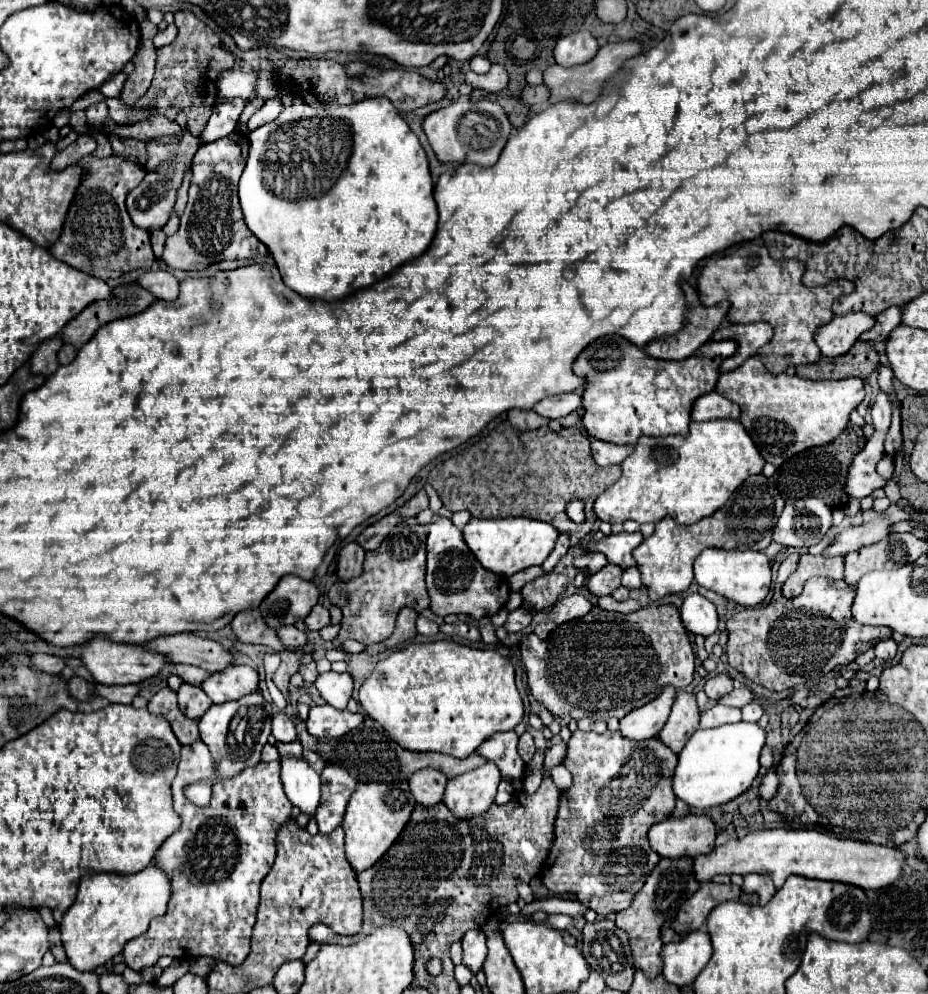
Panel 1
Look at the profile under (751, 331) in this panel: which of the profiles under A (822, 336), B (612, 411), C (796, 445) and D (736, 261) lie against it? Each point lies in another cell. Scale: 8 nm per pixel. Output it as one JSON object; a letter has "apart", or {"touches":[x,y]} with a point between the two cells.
{"A":"apart","B":{"touches":[731,355]},"C":{"touches":[740,364]},"D":{"touches":[757,321]}}

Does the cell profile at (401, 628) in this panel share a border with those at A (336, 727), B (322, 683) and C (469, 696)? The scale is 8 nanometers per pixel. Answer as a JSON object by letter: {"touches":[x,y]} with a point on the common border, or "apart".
{"A":"apart","B":"apart","C":{"touches":[398,647]}}

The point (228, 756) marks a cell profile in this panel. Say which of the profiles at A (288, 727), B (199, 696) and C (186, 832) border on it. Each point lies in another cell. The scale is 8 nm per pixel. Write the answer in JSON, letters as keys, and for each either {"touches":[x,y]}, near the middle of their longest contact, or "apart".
{"A":{"touches":[271,722]},"B":{"touches":[204,712]},"C":{"touches":[216,764]}}

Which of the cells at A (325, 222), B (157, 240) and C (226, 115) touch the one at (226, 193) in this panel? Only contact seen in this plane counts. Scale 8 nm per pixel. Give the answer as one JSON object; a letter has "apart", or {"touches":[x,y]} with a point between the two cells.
{"A":{"touches":[239,201]},"B":{"touches":[164,249]},"C":{"touches":[219,138]}}

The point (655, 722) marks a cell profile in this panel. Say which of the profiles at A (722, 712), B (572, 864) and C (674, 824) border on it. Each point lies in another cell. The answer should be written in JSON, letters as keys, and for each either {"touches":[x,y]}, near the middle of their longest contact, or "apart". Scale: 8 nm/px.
{"A":"apart","B":{"touches":[633,739]},"C":"apart"}

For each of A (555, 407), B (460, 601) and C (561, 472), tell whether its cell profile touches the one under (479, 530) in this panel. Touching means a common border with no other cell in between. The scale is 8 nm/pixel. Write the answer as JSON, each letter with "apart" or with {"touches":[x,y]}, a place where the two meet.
{"A":"apart","B":{"touches":[478,559]},"C":{"touches":[520,516]}}

